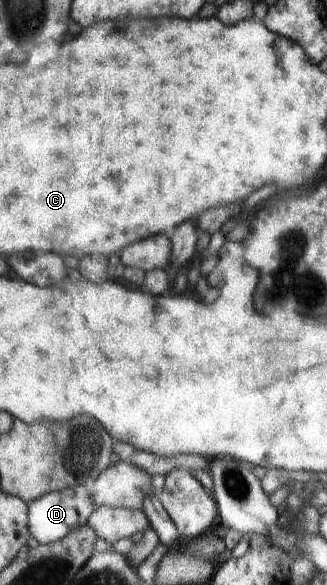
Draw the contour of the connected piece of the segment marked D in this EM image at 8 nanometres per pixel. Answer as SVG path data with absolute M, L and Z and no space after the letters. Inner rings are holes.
M86 484L77 485L71 490L45 493L37 501L28 503L29 528L33 534L33 543L44 545L67 537L73 528L87 524L93 512L95 506Z

